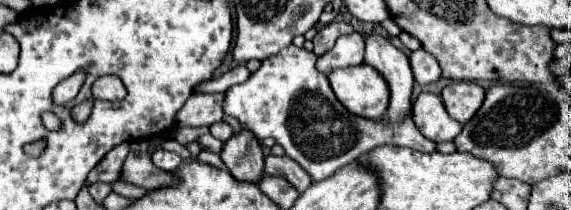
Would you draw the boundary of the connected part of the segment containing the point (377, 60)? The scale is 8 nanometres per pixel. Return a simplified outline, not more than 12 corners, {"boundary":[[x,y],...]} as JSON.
{"boundary":[[366,35],[364,63],[390,87],[388,119],[412,113],[412,69],[388,37]]}

